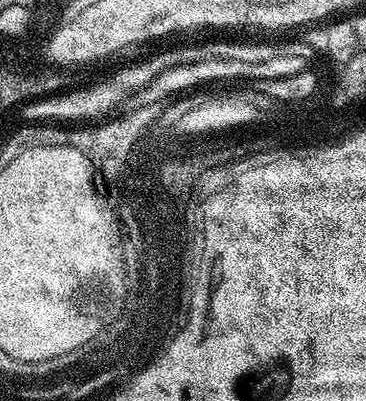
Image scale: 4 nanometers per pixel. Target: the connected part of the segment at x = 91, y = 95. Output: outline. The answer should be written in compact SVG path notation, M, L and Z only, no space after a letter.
M159 49L156 54L146 57L144 60L126 64L112 71L102 80L93 81L84 92L73 92L72 89L67 89L55 95L28 102L30 105L30 122L82 122L93 119L90 117L110 109L126 93L134 90L143 91L158 74L174 68L172 64L168 64L168 54L165 49Z

